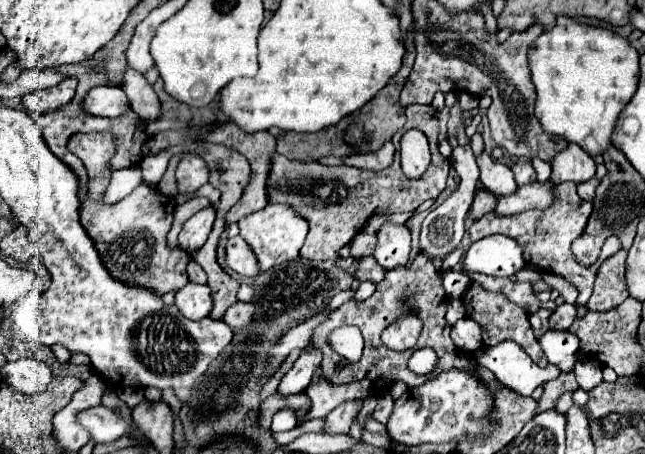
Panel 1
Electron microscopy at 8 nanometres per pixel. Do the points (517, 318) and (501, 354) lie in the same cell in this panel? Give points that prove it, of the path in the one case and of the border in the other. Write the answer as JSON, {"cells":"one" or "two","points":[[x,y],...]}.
{"cells":"two","points":[[484,347],[495,347],[502,341],[514,340],[518,345],[522,346],[522,349],[541,368],[546,368],[549,364]]}

